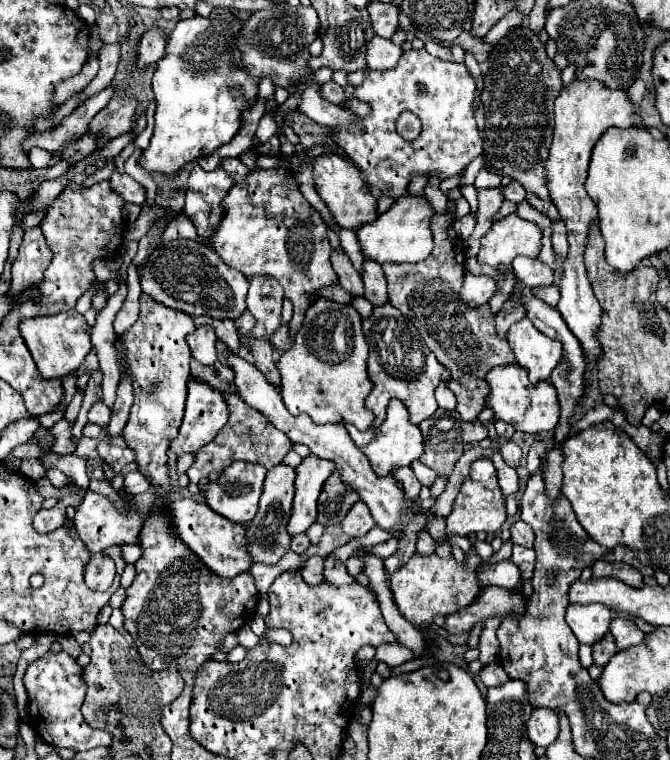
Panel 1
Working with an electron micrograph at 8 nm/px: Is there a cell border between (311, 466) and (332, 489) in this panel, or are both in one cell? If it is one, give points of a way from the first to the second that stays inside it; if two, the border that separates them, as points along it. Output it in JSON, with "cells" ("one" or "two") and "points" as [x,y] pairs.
{"cells":"two","points":[[316,521],[318,499],[323,484],[335,471]]}

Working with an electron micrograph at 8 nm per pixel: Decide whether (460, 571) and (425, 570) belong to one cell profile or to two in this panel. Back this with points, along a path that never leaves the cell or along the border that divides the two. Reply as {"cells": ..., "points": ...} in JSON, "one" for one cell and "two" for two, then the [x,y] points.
{"cells":"one","points":[[430,567]]}

